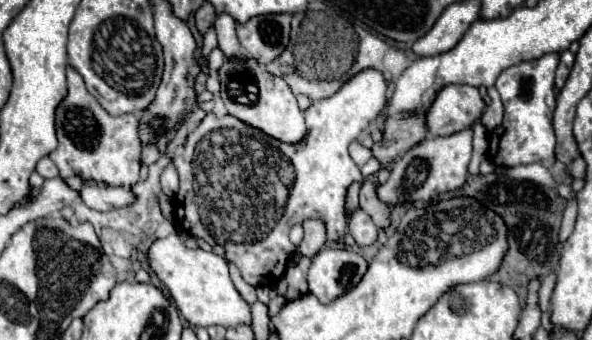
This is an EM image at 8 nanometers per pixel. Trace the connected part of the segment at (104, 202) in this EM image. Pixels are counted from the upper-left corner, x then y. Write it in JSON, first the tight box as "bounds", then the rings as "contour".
{"bounds":[80,183,134,211],"contour":[[[86,183],[80,189],[80,199],[96,211],[112,211],[134,203],[134,193],[130,187],[108,187],[108,185]]]}

